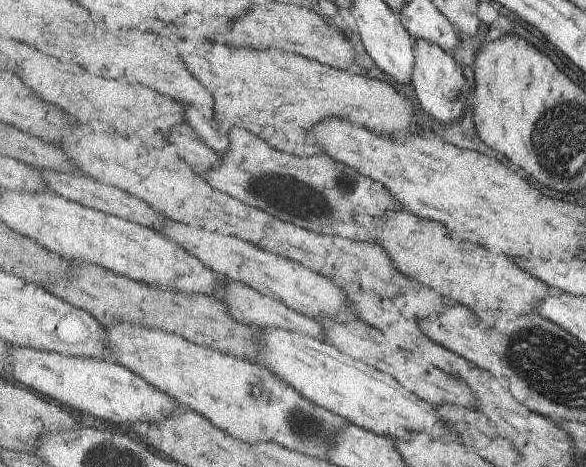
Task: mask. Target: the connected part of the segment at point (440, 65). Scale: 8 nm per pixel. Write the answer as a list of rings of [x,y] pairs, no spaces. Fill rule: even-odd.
[[[416,38],[414,43],[414,72],[411,80],[417,99],[421,108],[432,118],[440,120],[442,124],[450,124],[456,118],[463,116],[466,100],[471,93],[470,86],[464,79],[464,72],[460,68],[458,58],[454,58],[453,53],[444,50],[440,44]]]

